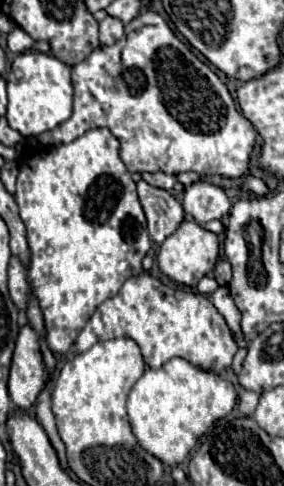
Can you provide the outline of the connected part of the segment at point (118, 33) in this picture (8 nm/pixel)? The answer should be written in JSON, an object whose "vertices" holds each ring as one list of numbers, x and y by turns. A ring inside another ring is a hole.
{"vertices":[[105,16,105,20,99,24,99,32,101,32,101,36,99,36,99,40,101,40,101,44,115,44,117,40,121,40,123,38,123,22,119,20,119,18,115,18,115,16]]}

